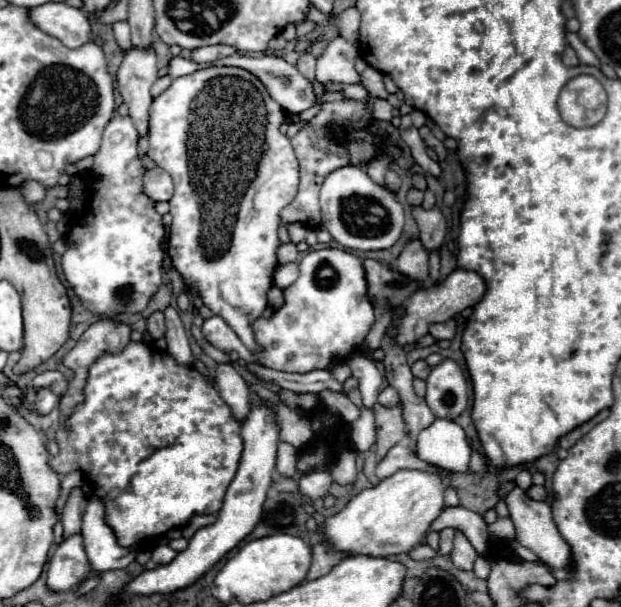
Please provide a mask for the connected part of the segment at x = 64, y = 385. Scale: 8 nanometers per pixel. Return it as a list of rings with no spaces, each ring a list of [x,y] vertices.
[[[44,371],[44,373],[36,375],[30,385],[34,385],[34,387],[50,387],[58,395],[66,393],[66,389],[68,389],[68,381],[60,371]]]

